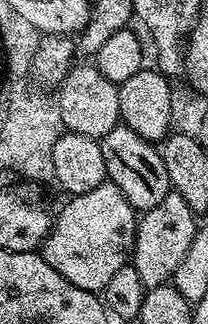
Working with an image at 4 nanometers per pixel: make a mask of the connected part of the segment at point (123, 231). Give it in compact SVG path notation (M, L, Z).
M103 181L94 191L86 191L77 197L69 196L68 202L57 212L54 217L52 230L48 232L48 237L42 246L42 256L62 279L74 283L74 287L82 287L82 291L90 291L99 294L110 283L111 277L117 273L124 265L129 264L134 239L136 238L136 222L138 220L137 210L126 203L126 195L114 187L112 181Z

